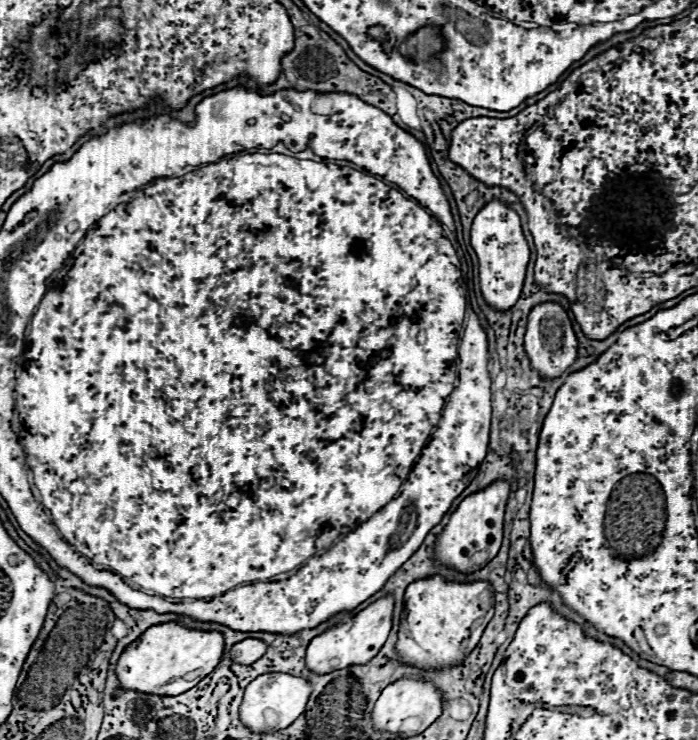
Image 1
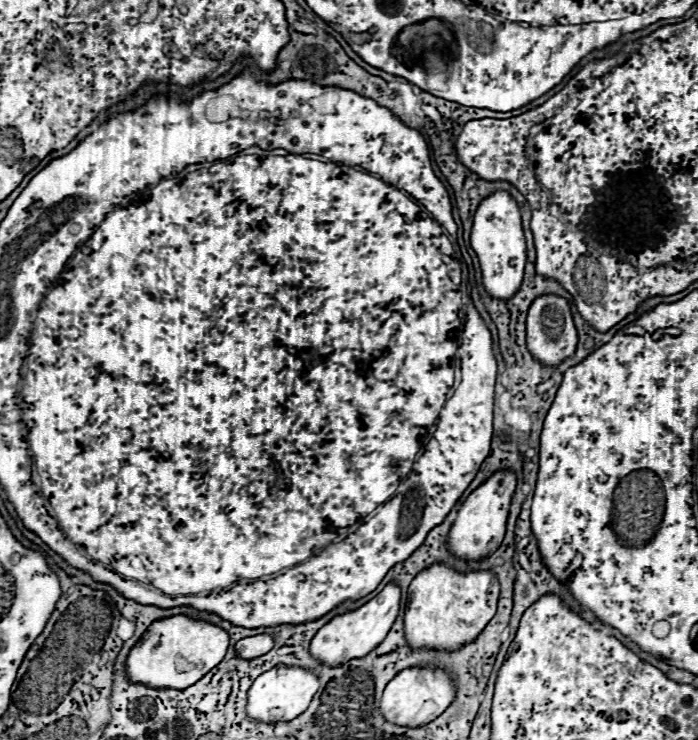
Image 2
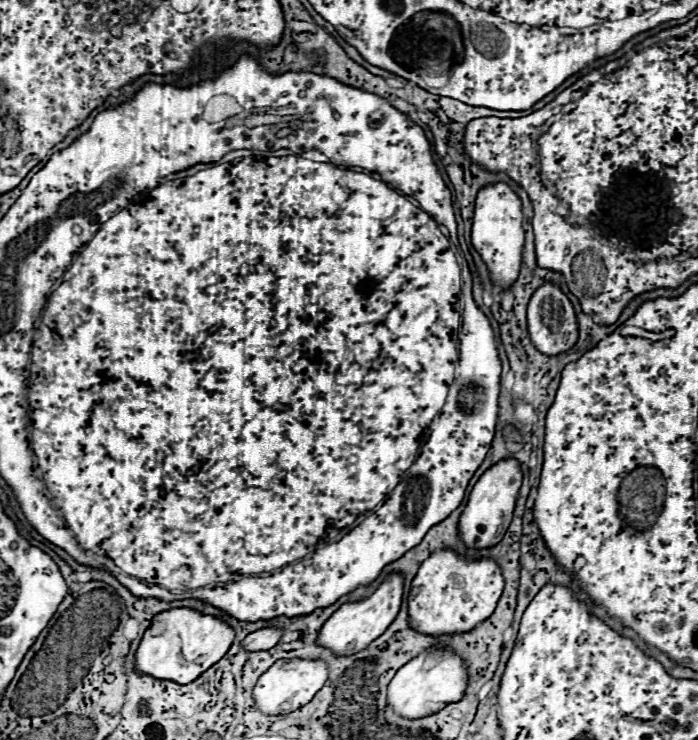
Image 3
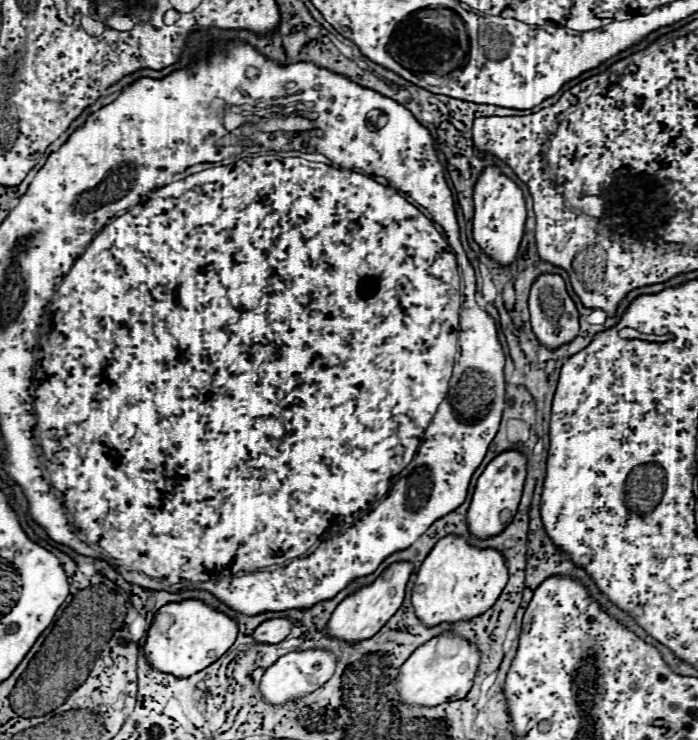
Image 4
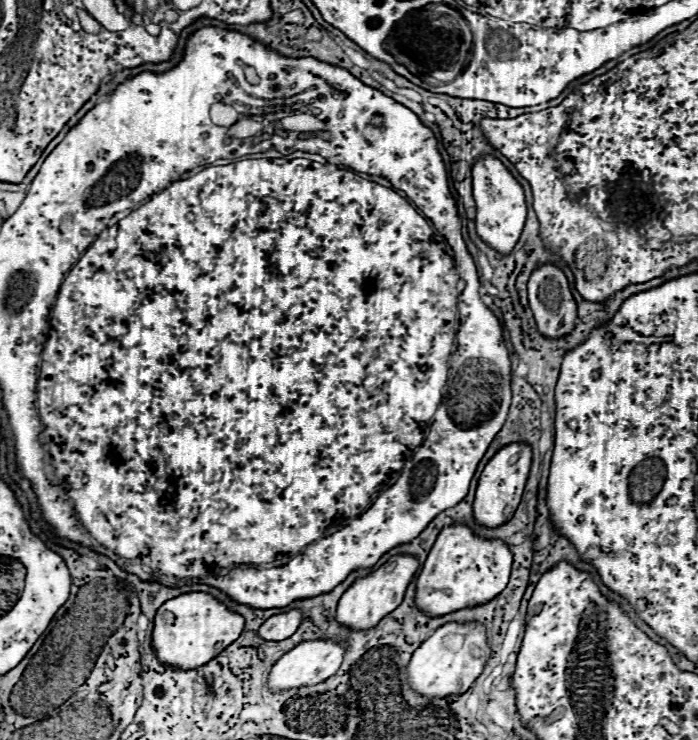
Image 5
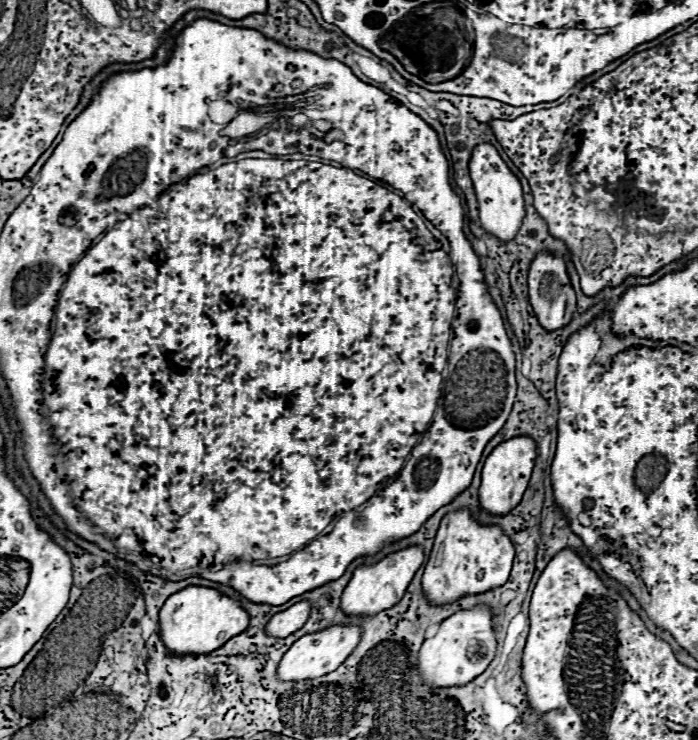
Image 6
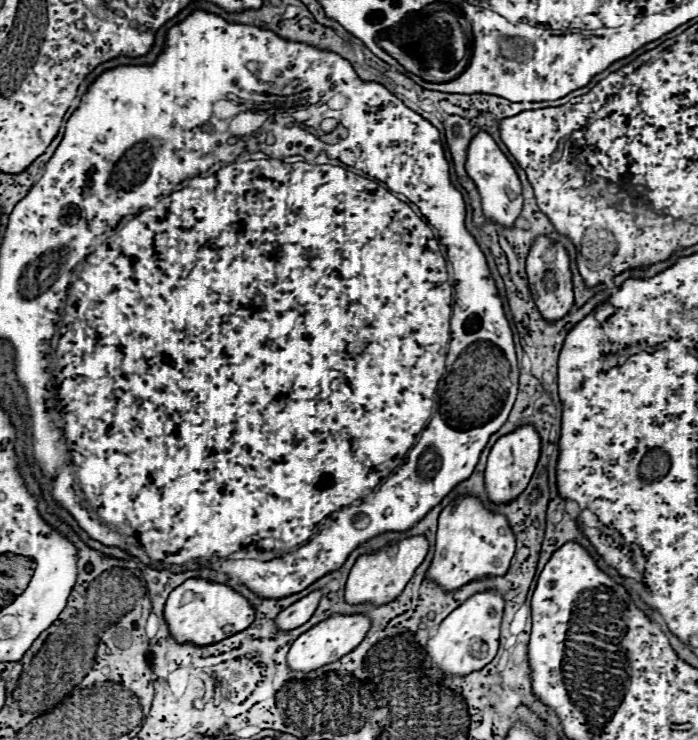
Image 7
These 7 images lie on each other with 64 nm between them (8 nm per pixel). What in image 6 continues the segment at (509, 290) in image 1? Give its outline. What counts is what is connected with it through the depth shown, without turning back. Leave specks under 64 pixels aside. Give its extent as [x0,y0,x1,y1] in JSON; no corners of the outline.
[470,142,524,240]

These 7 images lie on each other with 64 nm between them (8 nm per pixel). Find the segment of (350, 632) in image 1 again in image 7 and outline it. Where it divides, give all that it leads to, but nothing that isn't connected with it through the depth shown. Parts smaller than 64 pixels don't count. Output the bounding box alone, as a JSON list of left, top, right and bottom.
[346,534,428,604]

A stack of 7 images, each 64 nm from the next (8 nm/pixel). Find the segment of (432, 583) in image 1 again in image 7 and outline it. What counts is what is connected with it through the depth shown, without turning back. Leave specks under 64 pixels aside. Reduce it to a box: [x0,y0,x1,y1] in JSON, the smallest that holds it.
[428,496,514,590]

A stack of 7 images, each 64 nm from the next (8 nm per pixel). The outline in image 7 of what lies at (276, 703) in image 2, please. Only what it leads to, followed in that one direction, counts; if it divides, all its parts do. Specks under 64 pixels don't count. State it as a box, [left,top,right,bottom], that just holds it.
[288,612,372,672]

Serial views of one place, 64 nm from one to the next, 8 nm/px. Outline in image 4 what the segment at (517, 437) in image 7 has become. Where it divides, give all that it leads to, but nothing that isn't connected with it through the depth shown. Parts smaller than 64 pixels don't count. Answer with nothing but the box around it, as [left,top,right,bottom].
[468,450,526,538]

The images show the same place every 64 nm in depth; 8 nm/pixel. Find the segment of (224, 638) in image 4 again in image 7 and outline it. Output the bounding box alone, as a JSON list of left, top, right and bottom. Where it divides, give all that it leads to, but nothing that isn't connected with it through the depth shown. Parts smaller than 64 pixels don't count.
[164,578,254,646]

